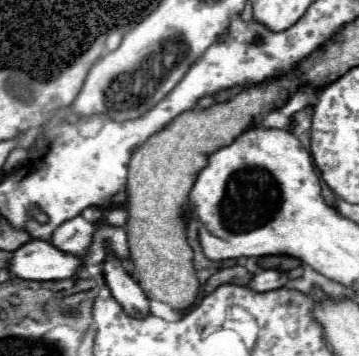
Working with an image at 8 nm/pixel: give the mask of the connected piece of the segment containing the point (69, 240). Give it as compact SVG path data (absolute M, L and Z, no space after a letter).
M76 216L58 228L50 242L62 252L82 258L90 250L94 232L96 232L96 224L84 220L82 216Z

